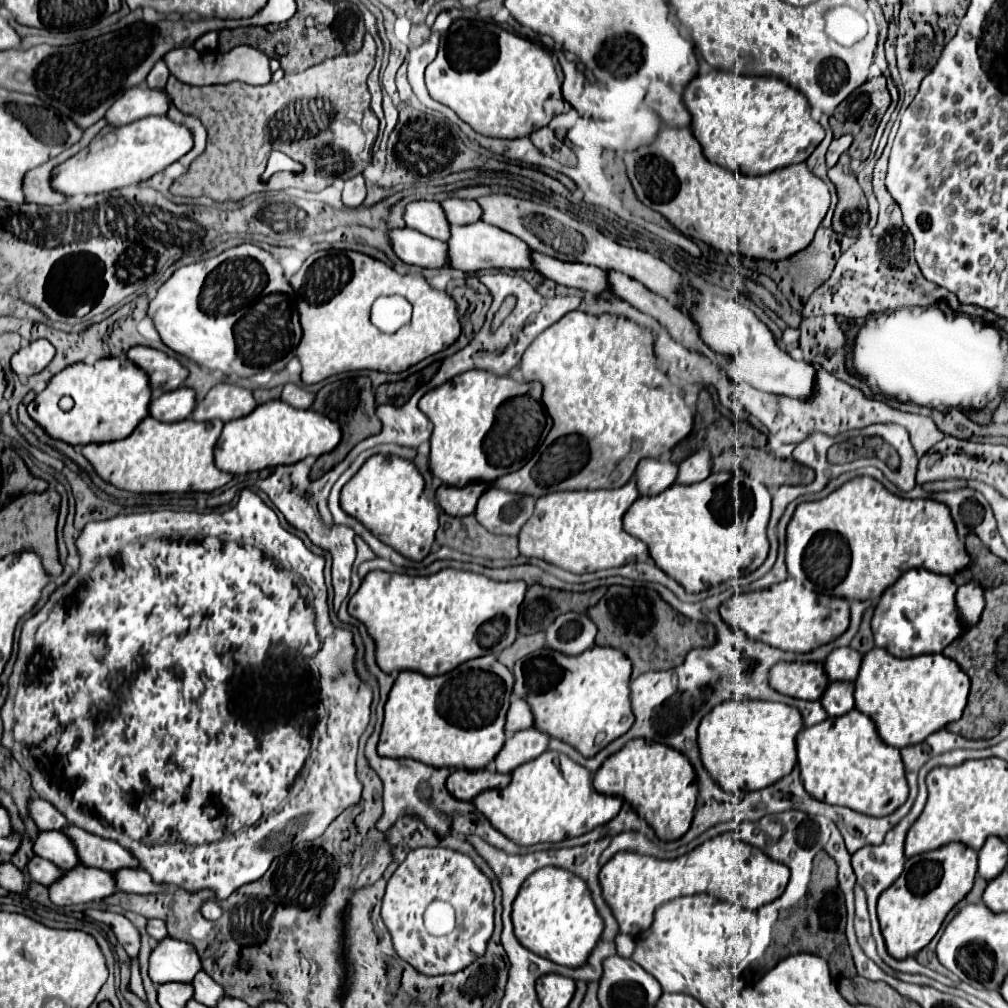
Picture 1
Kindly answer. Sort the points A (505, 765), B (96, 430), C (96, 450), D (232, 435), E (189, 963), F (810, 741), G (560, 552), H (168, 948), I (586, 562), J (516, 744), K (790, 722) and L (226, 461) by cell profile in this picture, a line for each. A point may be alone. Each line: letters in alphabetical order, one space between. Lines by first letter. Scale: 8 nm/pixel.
A J
B
C
D L
E H
F
G I
K

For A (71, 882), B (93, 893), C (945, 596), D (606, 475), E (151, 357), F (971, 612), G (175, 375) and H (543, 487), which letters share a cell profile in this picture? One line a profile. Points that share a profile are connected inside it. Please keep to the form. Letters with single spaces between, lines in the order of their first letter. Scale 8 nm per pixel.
A B
C
D H
E G
F

